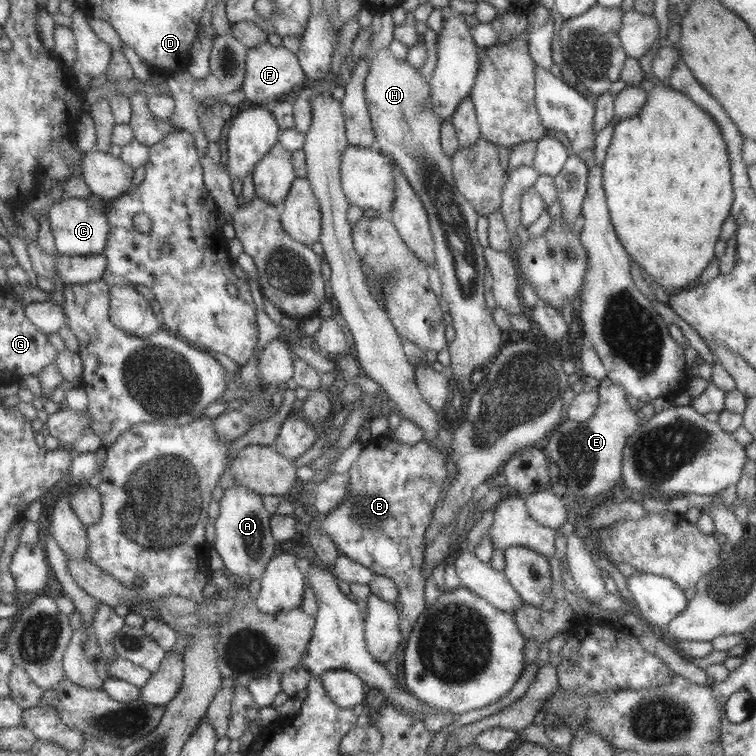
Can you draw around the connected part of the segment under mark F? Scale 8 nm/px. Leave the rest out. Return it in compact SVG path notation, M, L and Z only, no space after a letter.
M267 42L258 48L251 48L249 54L249 73L245 87L247 98L262 105L271 103L282 94L289 94L303 86L306 71L301 58L286 46L276 46Z

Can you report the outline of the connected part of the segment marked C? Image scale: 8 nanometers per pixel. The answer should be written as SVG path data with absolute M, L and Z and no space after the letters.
M64 198L49 212L53 232L57 239L57 252L60 255L90 256L103 254L108 249L112 224L107 212L96 210L88 199Z

